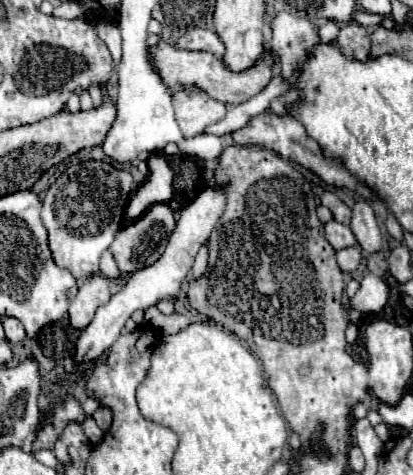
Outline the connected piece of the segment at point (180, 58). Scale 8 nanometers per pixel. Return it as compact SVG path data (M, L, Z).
M159 41L155 47L149 47L149 49L153 49L153 61L157 61L157 73L161 73L161 79L165 81L171 93L173 89L177 89L177 85L197 85L199 89L205 89L209 97L225 105L239 105L251 99L253 95L257 95L271 81L273 71L275 71L273 59L267 53L263 55L261 61L257 61L255 67L241 71L241 73L233 73L223 65L221 59L205 51L181 51L163 41Z

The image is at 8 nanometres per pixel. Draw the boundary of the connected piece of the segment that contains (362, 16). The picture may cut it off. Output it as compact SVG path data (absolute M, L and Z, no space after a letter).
M358 10L353 14L353 21L364 27L377 26L384 19L381 15L368 13L364 10Z

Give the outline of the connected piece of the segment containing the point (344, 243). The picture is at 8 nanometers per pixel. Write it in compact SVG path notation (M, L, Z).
M331 219L331 221L325 223L325 239L333 245L335 251L357 245L357 239L355 239L355 235L351 233L351 229L349 229L347 225L335 221L335 219Z

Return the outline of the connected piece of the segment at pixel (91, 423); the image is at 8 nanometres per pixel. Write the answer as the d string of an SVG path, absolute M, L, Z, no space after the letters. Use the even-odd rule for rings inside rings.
M86 418L83 422L83 430L89 441L99 443L103 437L103 431L98 427L95 420L92 418Z

